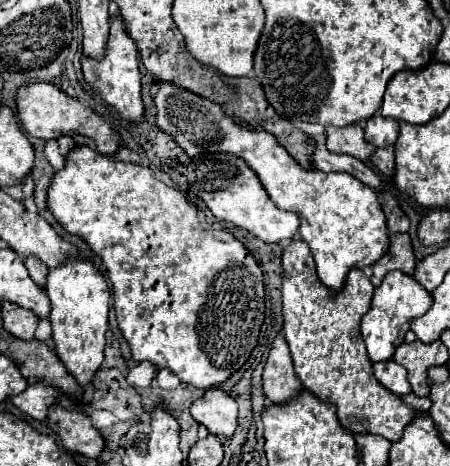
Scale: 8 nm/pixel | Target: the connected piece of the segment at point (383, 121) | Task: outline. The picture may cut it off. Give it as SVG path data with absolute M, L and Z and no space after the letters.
M374 114L366 120L366 140L374 146L392 146L398 138L398 122L392 118L384 118L382 114Z

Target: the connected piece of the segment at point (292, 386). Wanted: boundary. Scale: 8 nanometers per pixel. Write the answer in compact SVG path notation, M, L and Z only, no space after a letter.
M278 334L272 342L264 372L262 372L264 394L270 402L286 402L298 390L302 390L300 380L296 378L288 344L282 334Z

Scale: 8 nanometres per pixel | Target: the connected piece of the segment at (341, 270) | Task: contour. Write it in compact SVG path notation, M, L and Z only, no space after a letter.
M156 82L156 126L172 136L176 144L192 158L198 154L224 152L236 154L258 174L260 184L270 200L284 210L298 214L300 236L308 242L316 260L316 272L324 286L340 290L350 268L366 268L380 260L388 250L386 218L378 194L356 182L350 174L328 174L322 170L302 168L268 132L248 130L228 118L216 102L208 102L190 90L180 90L172 82Z

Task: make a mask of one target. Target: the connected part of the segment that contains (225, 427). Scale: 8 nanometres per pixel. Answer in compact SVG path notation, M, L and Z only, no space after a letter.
M220 388L206 390L204 396L192 404L190 412L196 422L204 424L210 430L210 434L232 436L236 430L238 404Z

